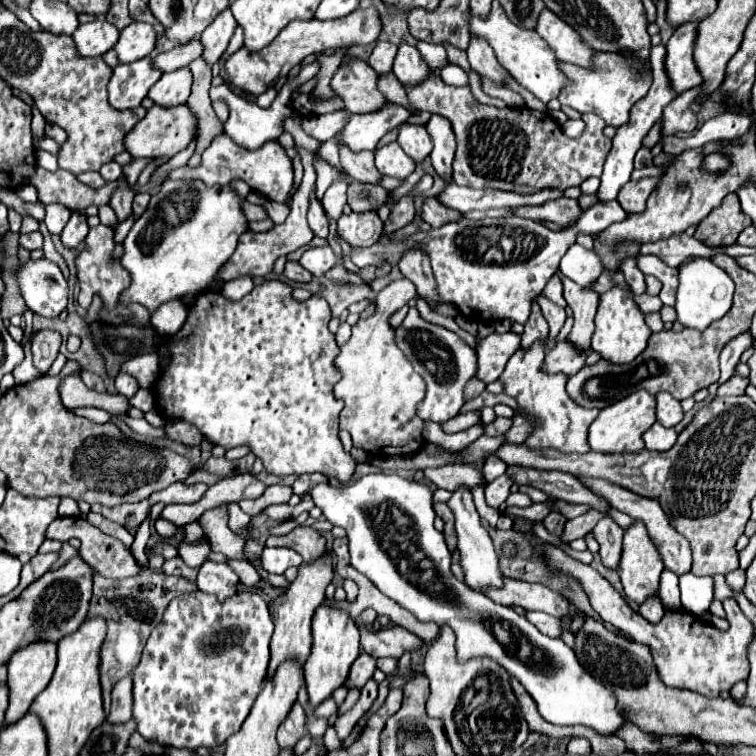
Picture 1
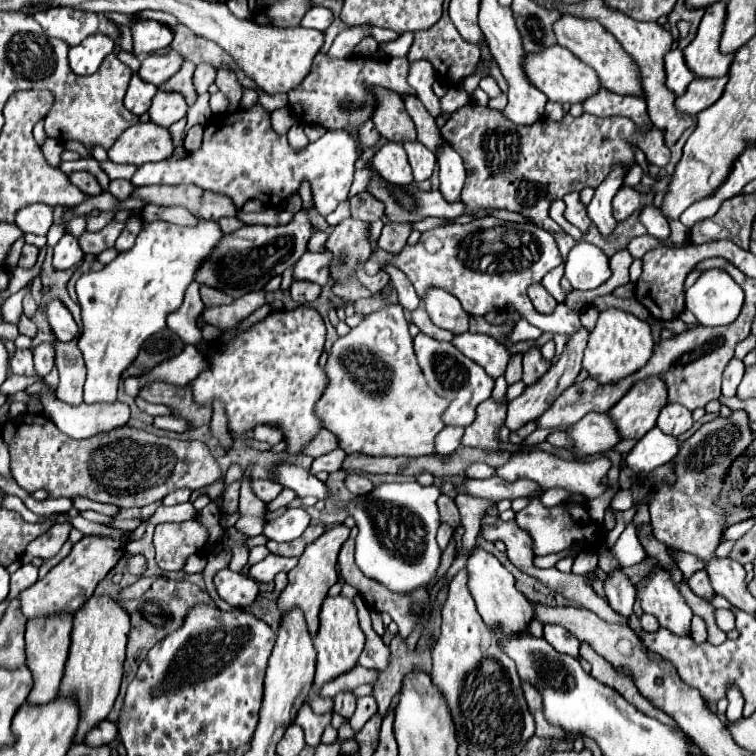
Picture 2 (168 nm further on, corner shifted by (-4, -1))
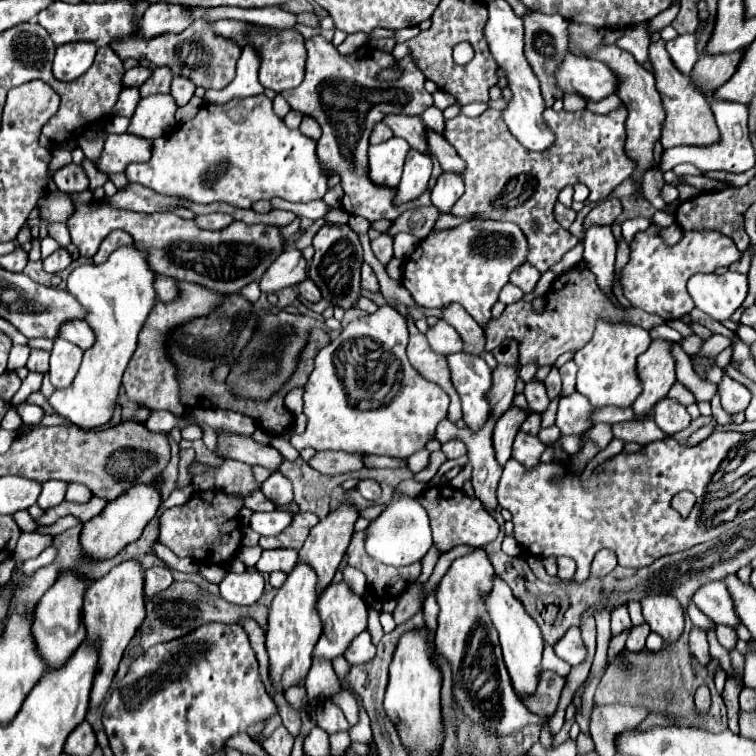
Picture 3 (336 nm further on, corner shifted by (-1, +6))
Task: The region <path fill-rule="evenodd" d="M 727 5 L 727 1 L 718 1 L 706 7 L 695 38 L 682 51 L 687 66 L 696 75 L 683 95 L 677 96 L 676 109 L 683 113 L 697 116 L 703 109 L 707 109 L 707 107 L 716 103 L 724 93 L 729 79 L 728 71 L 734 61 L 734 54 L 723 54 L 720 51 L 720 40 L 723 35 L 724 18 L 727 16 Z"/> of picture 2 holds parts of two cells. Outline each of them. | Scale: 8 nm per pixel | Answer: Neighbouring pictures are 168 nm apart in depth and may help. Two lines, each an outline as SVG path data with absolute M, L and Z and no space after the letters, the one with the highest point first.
M718 1L706 7L695 38L682 51L687 66L697 78L723 77L734 61L734 54L720 51L727 5L727 1Z
M729 74L719 78L694 77L683 95L677 96L676 109L697 116L703 109L711 107L721 98L728 79Z

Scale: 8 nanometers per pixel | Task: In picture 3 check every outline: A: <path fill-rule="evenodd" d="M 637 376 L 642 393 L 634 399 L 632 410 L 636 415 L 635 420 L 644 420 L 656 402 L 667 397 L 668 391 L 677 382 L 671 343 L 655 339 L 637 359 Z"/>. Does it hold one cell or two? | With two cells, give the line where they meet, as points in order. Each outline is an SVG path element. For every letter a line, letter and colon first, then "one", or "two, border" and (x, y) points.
A: one

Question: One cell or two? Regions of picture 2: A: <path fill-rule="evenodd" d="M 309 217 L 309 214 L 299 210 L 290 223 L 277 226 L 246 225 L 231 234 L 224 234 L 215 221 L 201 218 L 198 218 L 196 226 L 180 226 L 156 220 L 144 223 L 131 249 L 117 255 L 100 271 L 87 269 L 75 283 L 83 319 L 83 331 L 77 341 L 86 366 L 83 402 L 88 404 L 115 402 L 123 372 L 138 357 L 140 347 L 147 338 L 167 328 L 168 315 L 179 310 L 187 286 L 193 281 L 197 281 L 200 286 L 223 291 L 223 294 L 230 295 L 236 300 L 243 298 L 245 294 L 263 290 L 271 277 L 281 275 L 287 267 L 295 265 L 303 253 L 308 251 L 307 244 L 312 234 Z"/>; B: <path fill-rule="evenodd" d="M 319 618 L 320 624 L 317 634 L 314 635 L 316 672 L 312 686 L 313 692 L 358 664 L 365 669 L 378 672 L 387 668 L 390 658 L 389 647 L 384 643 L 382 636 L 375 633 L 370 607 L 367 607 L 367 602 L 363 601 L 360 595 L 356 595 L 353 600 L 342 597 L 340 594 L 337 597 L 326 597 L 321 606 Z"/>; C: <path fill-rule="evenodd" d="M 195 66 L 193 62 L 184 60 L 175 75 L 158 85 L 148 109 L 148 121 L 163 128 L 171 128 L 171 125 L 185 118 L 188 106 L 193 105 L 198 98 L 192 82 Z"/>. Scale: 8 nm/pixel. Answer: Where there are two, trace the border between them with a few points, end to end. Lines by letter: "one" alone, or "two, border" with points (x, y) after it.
A: two, border (224, 234), (194, 273), (194, 280)
B: two, border (353, 600), (356, 606), (358, 623), (365, 637), (362, 650), (357, 659), (358, 663)
C: two, border (158, 90), (179, 92), (188, 105)

